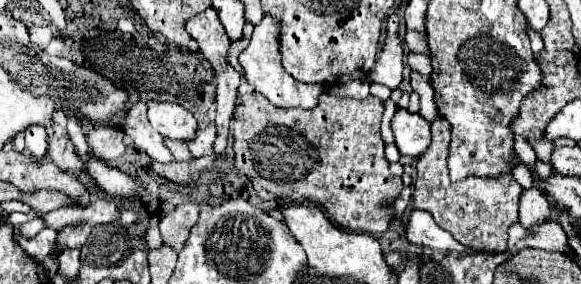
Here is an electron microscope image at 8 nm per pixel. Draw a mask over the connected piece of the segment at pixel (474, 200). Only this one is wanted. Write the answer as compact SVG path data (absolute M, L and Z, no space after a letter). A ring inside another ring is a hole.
M438 117L432 123L432 145L416 161L418 179L412 193L412 207L430 211L438 227L452 233L452 237L464 247L470 247L474 251L504 251L508 241L508 229L518 221L520 195L524 187L512 177L512 173L488 179L468 177L452 183L446 167L450 131L452 127L444 117Z

